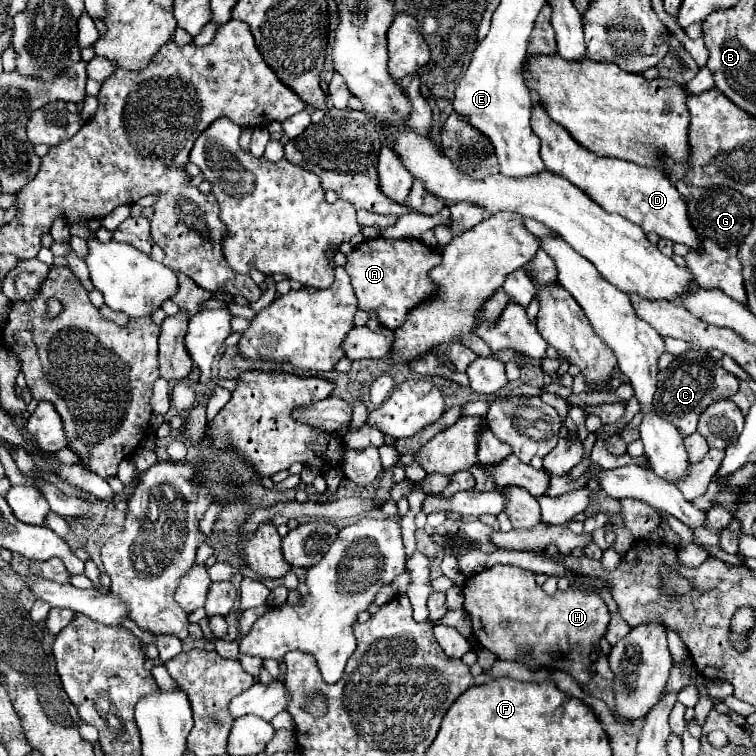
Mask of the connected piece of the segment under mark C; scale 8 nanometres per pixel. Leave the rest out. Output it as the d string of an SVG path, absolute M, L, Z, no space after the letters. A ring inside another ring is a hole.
M688 349L684 355L674 357L674 361L658 373L658 389L654 395L654 409L668 421L672 421L682 435L692 435L698 425L700 413L720 399L728 399L740 387L740 379L726 371L718 361L714 361L708 351Z

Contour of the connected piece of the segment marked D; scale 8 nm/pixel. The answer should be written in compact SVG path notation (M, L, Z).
M542 105L532 107L532 129L542 141L540 155L546 163L546 169L566 177L570 183L580 187L592 201L596 201L604 211L618 213L624 219L642 227L644 233L656 233L674 243L682 243L692 251L700 251L700 237L688 221L688 207L678 189L668 181L660 169L642 167L630 161L620 161L616 157L600 157L582 145L578 145L570 133L554 123Z

